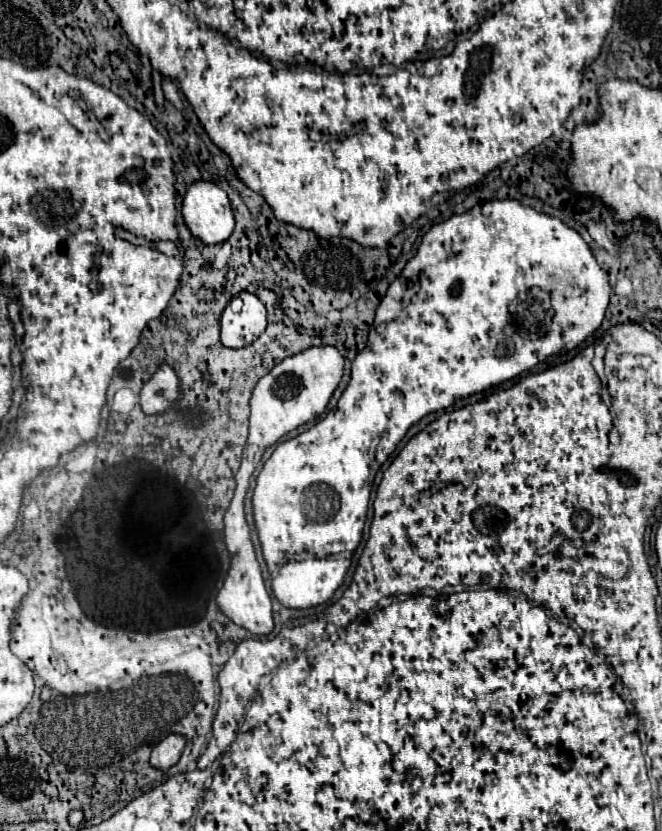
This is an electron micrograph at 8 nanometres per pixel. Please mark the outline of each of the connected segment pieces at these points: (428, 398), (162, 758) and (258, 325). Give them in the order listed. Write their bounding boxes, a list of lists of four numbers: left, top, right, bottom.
[[253,199,611,609],[151,735,185,771],[221,291,267,349]]

